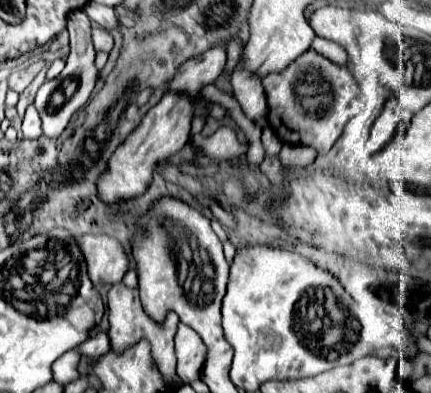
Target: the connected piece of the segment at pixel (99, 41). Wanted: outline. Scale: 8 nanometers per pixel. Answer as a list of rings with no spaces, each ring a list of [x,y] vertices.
[[[105,29],[93,30],[92,42],[97,51],[107,51],[107,53],[109,53],[109,51],[113,49],[113,37],[111,37],[111,33],[105,31]]]

